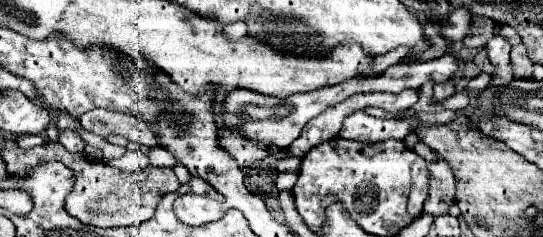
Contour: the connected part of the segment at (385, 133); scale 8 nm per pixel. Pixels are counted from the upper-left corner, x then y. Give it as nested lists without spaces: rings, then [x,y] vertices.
[[[355,112],[347,116],[339,136],[359,142],[379,142],[379,140],[403,140],[413,126],[405,120],[387,120],[387,118],[373,118],[365,112]]]

